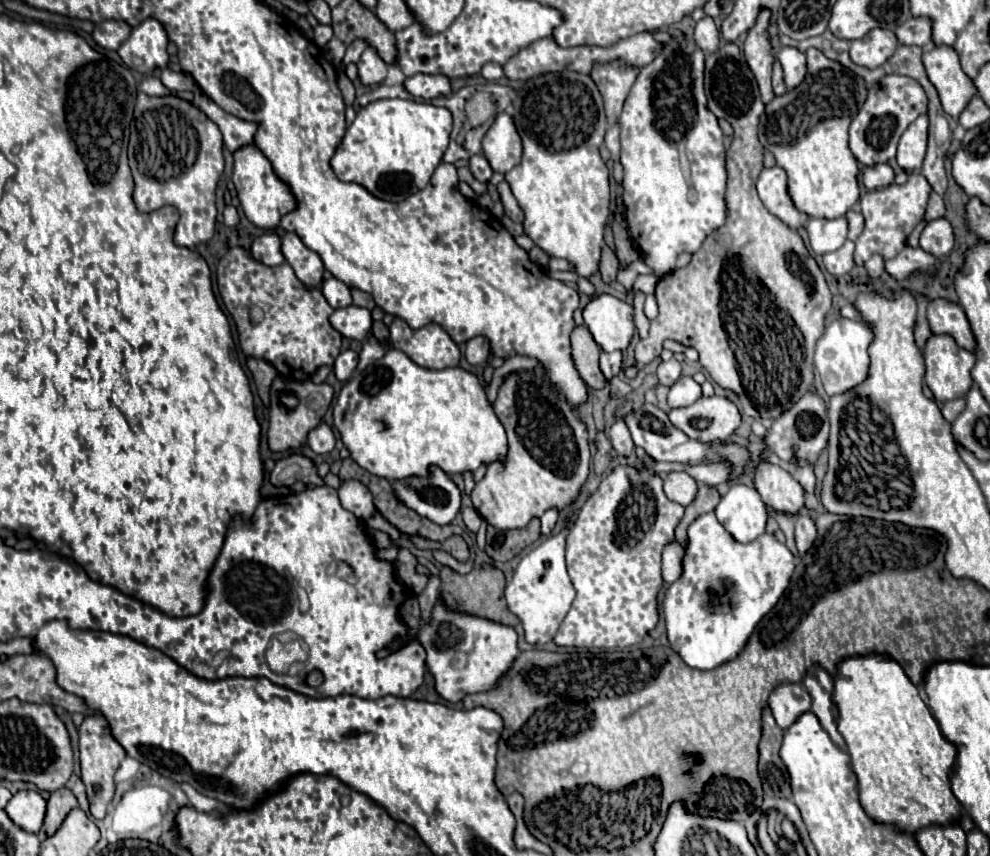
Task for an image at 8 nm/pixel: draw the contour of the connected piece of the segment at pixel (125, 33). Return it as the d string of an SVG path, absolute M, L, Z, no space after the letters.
M103 20L95 24L93 40L105 50L117 50L129 38L129 32L131 28L123 20Z

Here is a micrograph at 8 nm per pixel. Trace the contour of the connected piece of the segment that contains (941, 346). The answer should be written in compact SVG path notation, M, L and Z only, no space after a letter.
M931 334L925 342L923 350L925 358L925 384L931 388L935 400L947 402L955 400L957 396L965 396L973 384L971 380L971 368L973 368L973 352L957 346L957 342L949 334Z

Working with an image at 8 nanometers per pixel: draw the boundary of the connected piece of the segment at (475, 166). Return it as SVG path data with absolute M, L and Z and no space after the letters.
M477 154L477 156L473 156L473 158L469 160L469 168L471 168L473 176L475 176L479 182L489 182L489 178L491 178L491 174L493 174L487 158L481 156L481 154Z

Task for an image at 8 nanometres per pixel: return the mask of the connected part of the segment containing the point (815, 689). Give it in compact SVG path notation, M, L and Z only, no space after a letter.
M813 664L803 678L803 686L811 696L811 712L819 718L823 730L831 736L831 740L839 748L845 748L845 740L837 732L837 708L833 708L833 702L831 702L833 680L829 672L819 664Z

